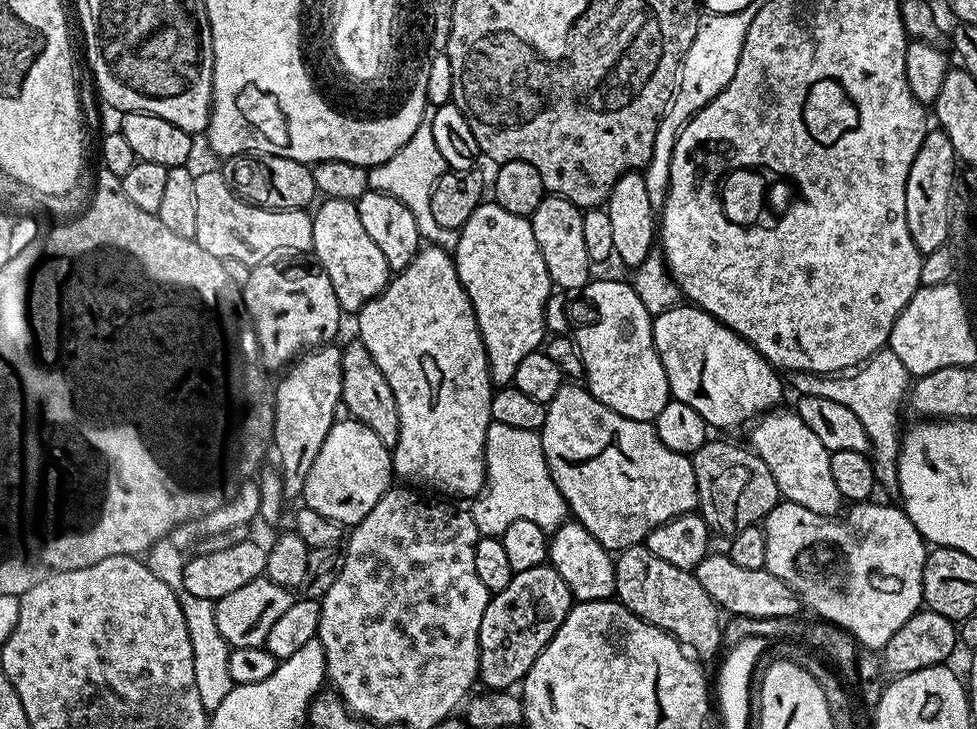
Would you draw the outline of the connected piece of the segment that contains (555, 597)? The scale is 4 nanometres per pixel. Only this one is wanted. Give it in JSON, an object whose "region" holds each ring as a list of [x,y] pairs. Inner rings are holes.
{"region":[[[548,563],[532,570],[513,572],[510,586],[495,593],[482,614],[479,683],[488,690],[508,690],[519,685],[534,666],[538,654],[554,638],[574,603],[570,587]],[[516,684],[516,685],[512,685]]]}

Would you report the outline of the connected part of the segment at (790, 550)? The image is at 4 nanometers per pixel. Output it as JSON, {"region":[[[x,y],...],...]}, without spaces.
{"region":[[[781,502],[764,517],[766,562],[770,574],[782,578],[796,591],[801,605],[813,612],[813,617],[836,624],[849,632],[861,649],[883,650],[901,626],[906,626],[924,604],[924,563],[929,549],[920,531],[910,522],[903,507],[877,502],[856,502],[845,520],[814,514],[806,506]]]}

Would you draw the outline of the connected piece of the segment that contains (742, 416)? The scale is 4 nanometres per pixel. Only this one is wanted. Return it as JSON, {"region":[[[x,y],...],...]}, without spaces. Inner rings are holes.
{"region":[[[677,303],[675,308],[667,308],[655,316],[652,341],[666,370],[671,399],[698,410],[709,429],[747,425],[761,414],[773,411],[784,396],[781,373],[737,332],[691,303]]]}

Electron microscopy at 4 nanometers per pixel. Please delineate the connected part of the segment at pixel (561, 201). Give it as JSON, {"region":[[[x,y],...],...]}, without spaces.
{"region":[[[551,194],[545,195],[544,200],[538,202],[538,210],[534,210],[530,217],[538,250],[542,250],[542,262],[546,262],[546,270],[553,285],[565,293],[576,292],[579,288],[580,291],[587,289],[590,279],[590,261],[582,230],[583,217],[584,212],[578,206],[574,206],[566,198]]]}

